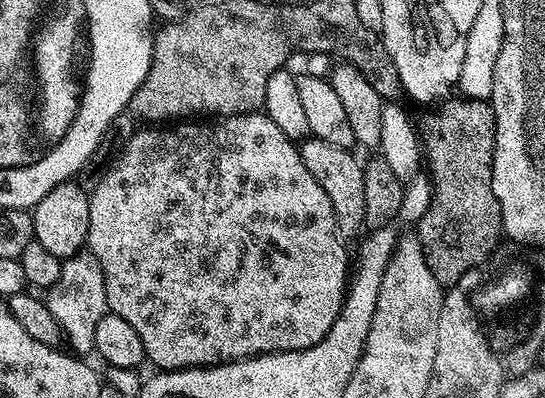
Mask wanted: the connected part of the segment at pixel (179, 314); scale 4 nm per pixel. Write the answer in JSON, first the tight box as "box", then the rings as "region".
{"box":[87,111,351,371],"region":[[[261,111],[240,113],[234,117],[222,117],[214,120],[212,123],[214,125],[181,123],[178,124],[181,125],[178,129],[165,129],[169,127],[141,127],[141,130],[126,143],[125,150],[122,151],[121,158],[118,159],[113,170],[89,193],[91,219],[89,220],[87,249],[88,252],[95,255],[95,259],[99,259],[99,267],[103,267],[108,312],[119,315],[119,319],[124,319],[125,322],[131,323],[131,328],[134,329],[135,335],[139,335],[139,343],[143,343],[143,351],[145,352],[148,364],[157,365],[153,367],[161,371],[223,365],[226,361],[244,361],[246,357],[261,357],[264,353],[290,353],[291,351],[306,349],[307,347],[315,347],[315,343],[319,343],[327,335],[327,331],[331,331],[331,323],[335,323],[335,319],[341,310],[341,305],[345,301],[347,286],[351,276],[351,253],[350,250],[349,253],[345,250],[345,245],[341,242],[343,237],[337,228],[337,220],[335,219],[335,211],[331,207],[331,199],[327,199],[327,191],[323,191],[323,187],[319,187],[319,183],[315,183],[315,179],[311,176],[311,171],[307,171],[307,167],[303,167],[301,150],[294,141],[287,135],[283,135],[283,131],[279,131],[279,127],[275,127],[275,123],[271,123],[271,119],[266,117],[264,112]]]}

